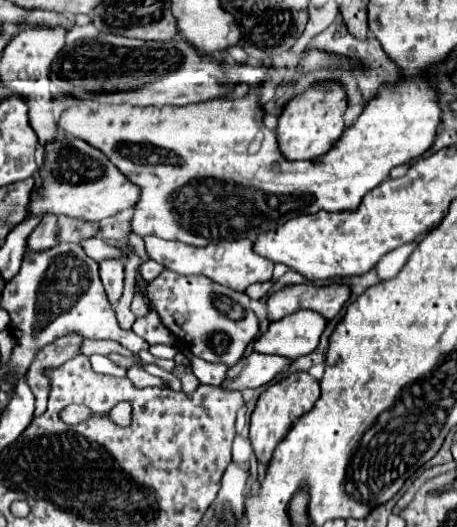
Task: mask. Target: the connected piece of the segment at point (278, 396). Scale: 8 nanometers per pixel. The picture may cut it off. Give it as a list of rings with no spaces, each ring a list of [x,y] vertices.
[[[294,372],[294,374],[286,376],[284,380],[278,380],[276,384],[270,384],[260,394],[260,398],[256,402],[256,408],[250,416],[250,422],[252,422],[250,424],[250,442],[254,446],[258,462],[264,462],[264,464],[270,462],[276,444],[282,442],[286,432],[292,428],[294,420],[300,418],[302,414],[310,412],[318,398],[320,398],[318,380],[314,376],[310,376],[308,372]]]

